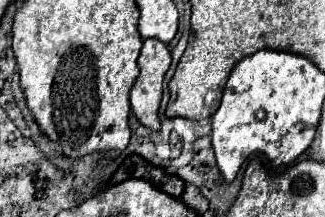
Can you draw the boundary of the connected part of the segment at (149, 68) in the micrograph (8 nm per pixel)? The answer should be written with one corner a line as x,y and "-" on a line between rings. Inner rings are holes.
149,37
139,55
139,79
131,87
129,103
141,125
159,129
159,103
163,93
163,75
171,65
171,53
163,41

